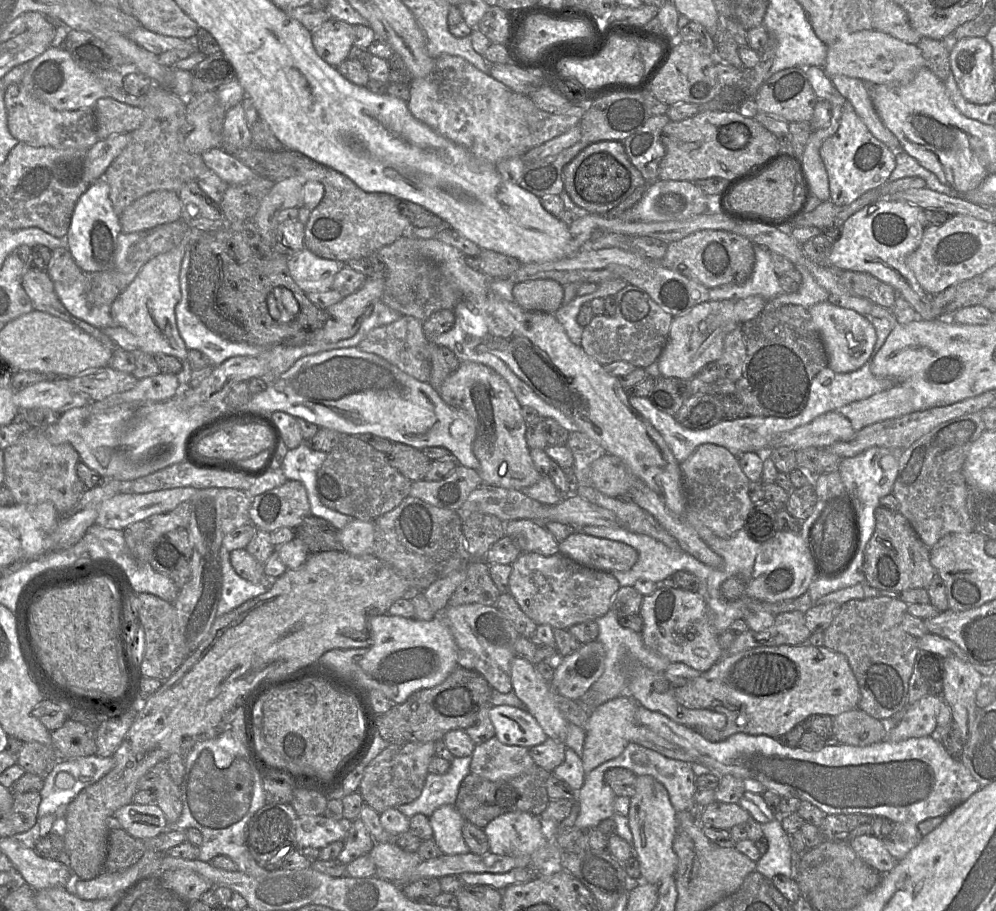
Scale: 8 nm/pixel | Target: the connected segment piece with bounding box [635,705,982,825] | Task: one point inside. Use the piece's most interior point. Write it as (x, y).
(909, 781)

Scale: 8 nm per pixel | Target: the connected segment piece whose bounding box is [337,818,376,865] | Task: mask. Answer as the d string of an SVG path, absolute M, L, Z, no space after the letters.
M359 818L346 824L347 835L343 841L343 849L337 857L337 860L344 865L362 855L367 855L376 843Z

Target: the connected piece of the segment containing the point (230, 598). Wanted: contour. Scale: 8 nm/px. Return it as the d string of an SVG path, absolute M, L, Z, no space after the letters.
M221 546L220 562L222 570L222 592L217 606L216 617L222 616L239 607L244 602L264 594L274 579L265 578L260 583L252 583L240 577L230 561L230 552Z

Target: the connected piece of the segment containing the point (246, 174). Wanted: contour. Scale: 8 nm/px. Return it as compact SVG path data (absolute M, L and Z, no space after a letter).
M214 147L202 154L207 168L213 170L229 185L242 184L257 175L250 167L223 147Z

